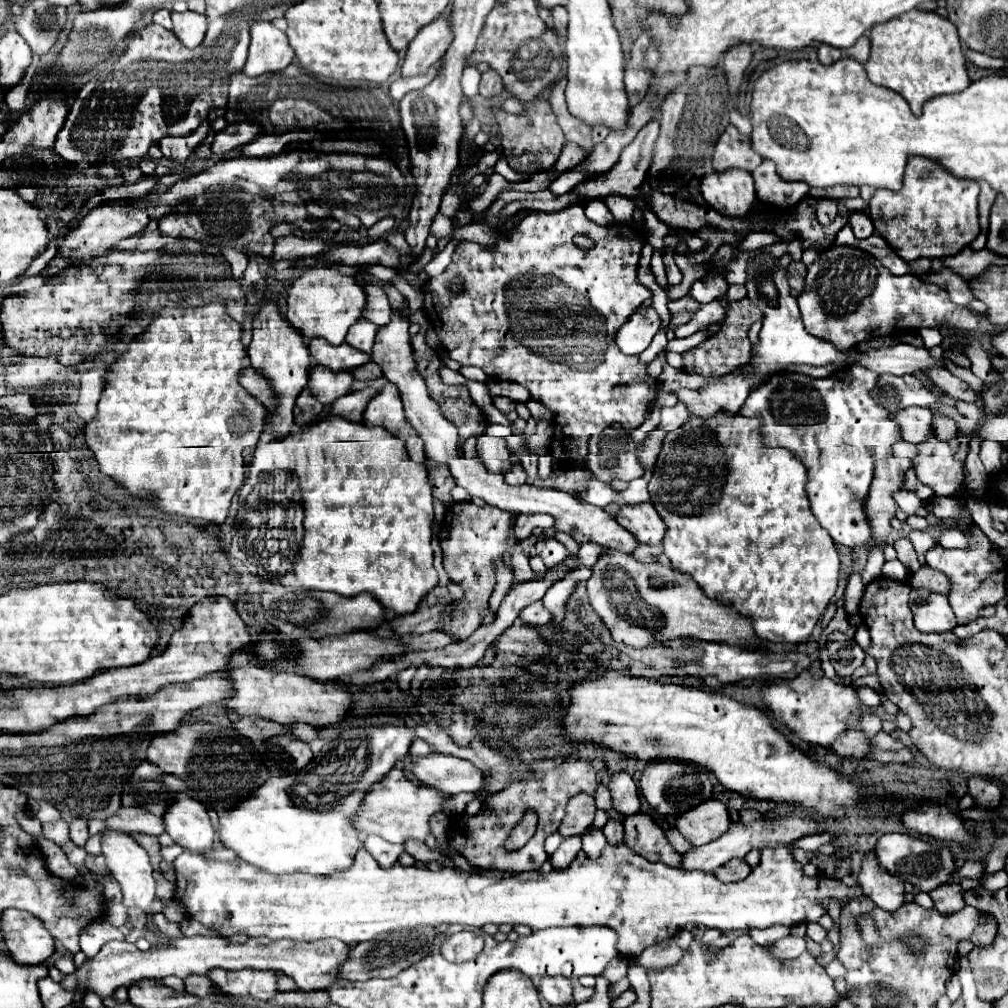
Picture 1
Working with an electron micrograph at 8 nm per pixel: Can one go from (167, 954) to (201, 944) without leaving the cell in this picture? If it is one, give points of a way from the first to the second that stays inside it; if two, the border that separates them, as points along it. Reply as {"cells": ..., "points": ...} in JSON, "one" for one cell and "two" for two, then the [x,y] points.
{"cells":"one","points":[[172,954]]}

